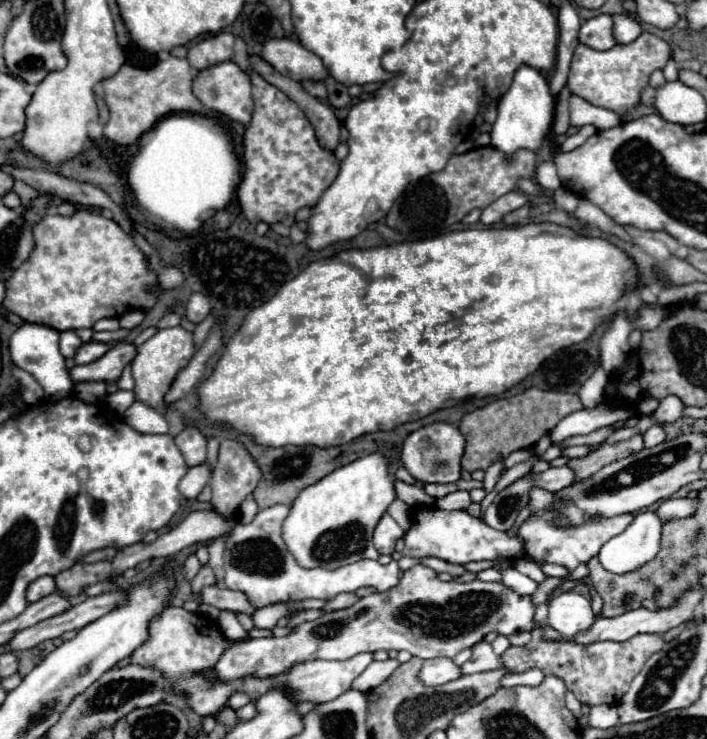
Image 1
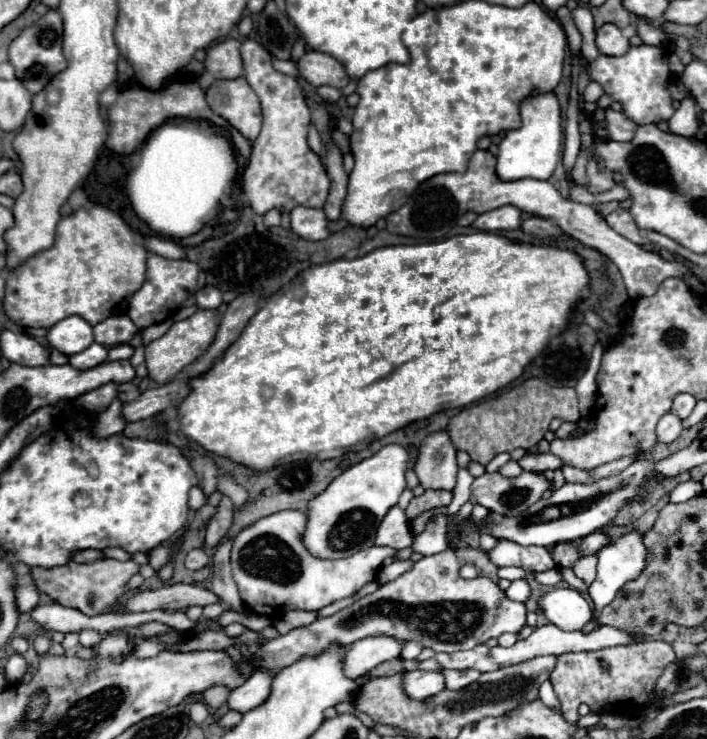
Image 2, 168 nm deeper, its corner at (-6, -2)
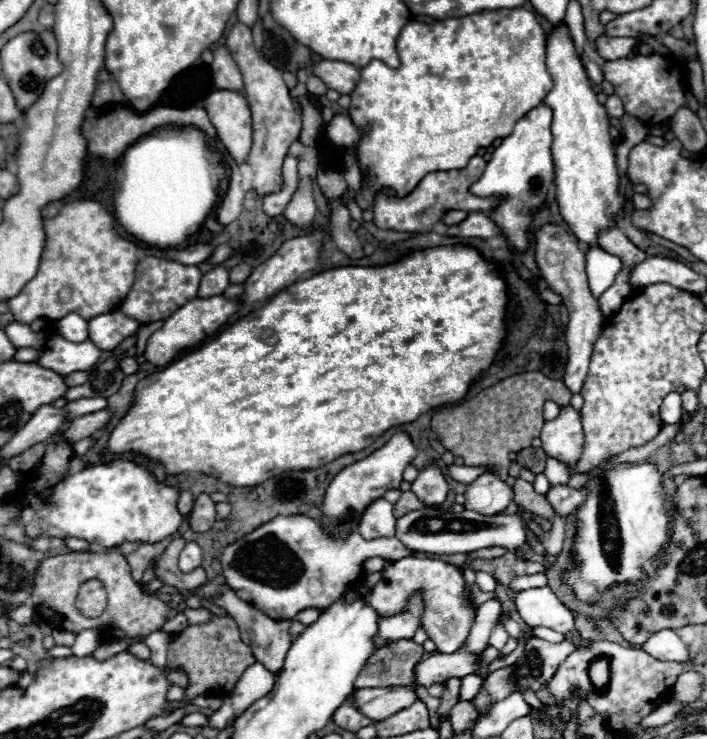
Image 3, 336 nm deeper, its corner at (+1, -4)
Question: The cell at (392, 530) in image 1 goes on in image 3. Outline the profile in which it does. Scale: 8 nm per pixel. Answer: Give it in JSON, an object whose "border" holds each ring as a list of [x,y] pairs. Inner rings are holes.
{"border":[[[384,498],[370,504],[370,508],[366,508],[362,516],[362,524],[358,526],[358,532],[366,540],[384,538],[384,536],[392,538],[396,532],[396,518],[392,514],[392,504],[388,504]]]}

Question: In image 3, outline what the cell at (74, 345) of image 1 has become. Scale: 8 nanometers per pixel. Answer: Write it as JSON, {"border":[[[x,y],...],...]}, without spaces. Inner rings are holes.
{"border":[[[68,314],[56,322],[56,332],[70,342],[84,342],[88,338],[88,322],[78,314]]]}

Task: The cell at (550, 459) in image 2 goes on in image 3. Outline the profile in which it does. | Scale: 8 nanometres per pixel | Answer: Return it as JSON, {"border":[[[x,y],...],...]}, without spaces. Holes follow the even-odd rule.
{"border":[[[456,464],[448,468],[450,476],[452,476],[454,480],[462,482],[462,484],[474,482],[480,474],[484,474],[484,472],[488,472],[488,470],[492,470],[492,468],[490,468],[490,466],[456,466]]]}

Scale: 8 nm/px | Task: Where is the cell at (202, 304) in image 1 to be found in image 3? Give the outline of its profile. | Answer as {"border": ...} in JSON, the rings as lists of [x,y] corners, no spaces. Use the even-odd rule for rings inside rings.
{"border":[[[214,266],[210,272],[202,276],[200,288],[198,288],[198,298],[212,298],[220,296],[228,286],[228,270],[222,266]]]}

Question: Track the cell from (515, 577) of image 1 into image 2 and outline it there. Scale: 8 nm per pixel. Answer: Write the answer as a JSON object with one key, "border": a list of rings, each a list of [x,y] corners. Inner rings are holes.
{"border":[[[513,580],[511,586],[505,590],[505,596],[515,602],[525,602],[529,598],[529,592],[531,592],[531,588],[525,580]]]}

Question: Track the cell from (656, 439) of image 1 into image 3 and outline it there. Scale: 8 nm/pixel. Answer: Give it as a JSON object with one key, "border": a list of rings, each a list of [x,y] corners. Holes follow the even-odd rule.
{"border":[[[672,392],[664,398],[662,402],[662,408],[660,408],[660,418],[662,418],[662,424],[678,424],[680,418],[682,418],[682,402],[680,402],[680,394]]]}

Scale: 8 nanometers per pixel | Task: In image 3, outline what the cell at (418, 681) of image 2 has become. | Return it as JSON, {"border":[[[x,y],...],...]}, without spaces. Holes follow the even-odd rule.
{"border":[[[412,686],[364,688],[356,690],[354,696],[358,696],[358,708],[372,720],[384,720],[398,710],[410,708],[418,700],[418,694]]]}

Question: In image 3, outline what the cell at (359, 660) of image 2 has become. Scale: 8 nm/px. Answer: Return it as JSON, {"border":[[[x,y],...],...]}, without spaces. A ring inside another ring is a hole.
{"border":[[[414,596],[414,600],[410,600],[410,608],[406,608],[406,612],[398,614],[398,616],[382,618],[378,622],[378,632],[372,638],[374,648],[378,650],[390,642],[412,638],[414,632],[418,630],[418,620],[420,620],[422,610],[424,610],[422,600],[418,600],[418,596]]]}

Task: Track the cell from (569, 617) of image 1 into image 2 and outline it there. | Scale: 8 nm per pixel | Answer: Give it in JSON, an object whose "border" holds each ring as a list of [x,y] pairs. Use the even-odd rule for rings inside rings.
{"border":[[[555,588],[539,596],[537,606],[549,624],[559,630],[581,630],[593,616],[587,600],[573,588]]]}

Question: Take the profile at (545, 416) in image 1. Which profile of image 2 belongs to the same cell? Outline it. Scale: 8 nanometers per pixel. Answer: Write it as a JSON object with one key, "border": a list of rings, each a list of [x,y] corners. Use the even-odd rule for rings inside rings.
{"border":[[[529,378],[523,384],[501,392],[501,396],[463,408],[449,420],[447,434],[457,450],[465,450],[471,456],[471,460],[485,466],[501,452],[513,452],[515,448],[535,446],[539,440],[543,440],[547,424],[553,418],[571,422],[577,422],[581,418],[575,390],[555,388],[539,378]]]}

